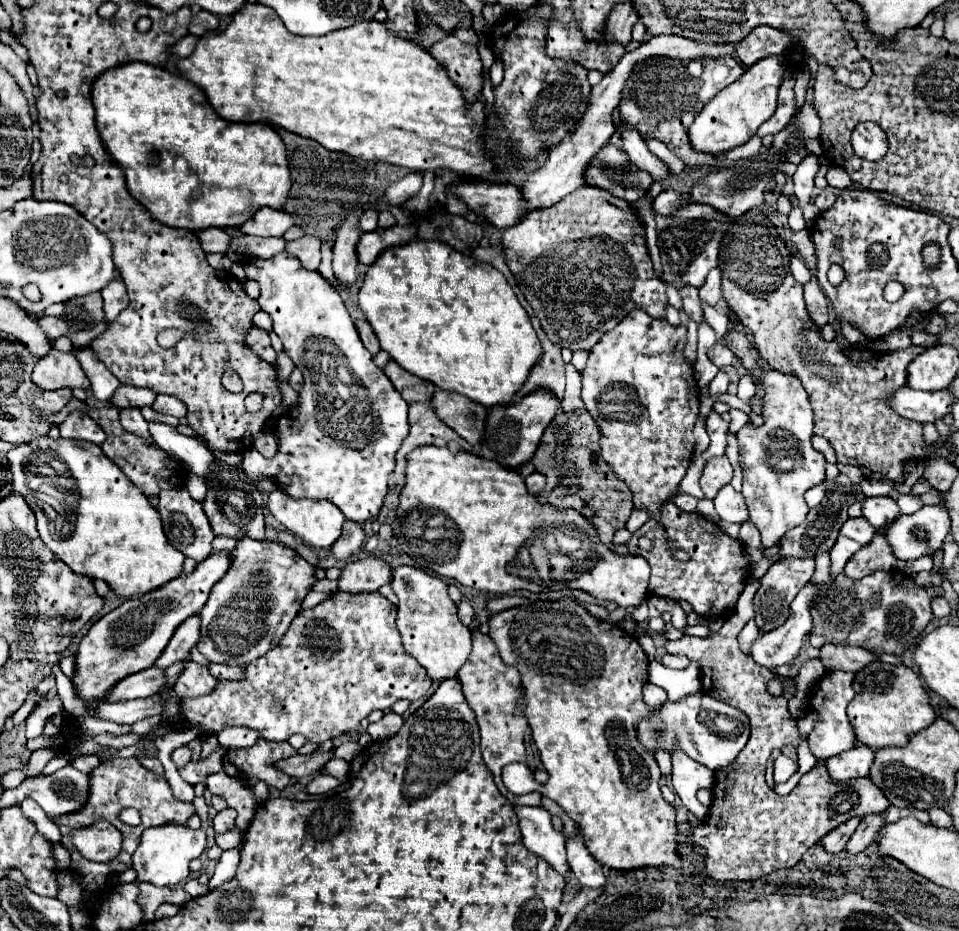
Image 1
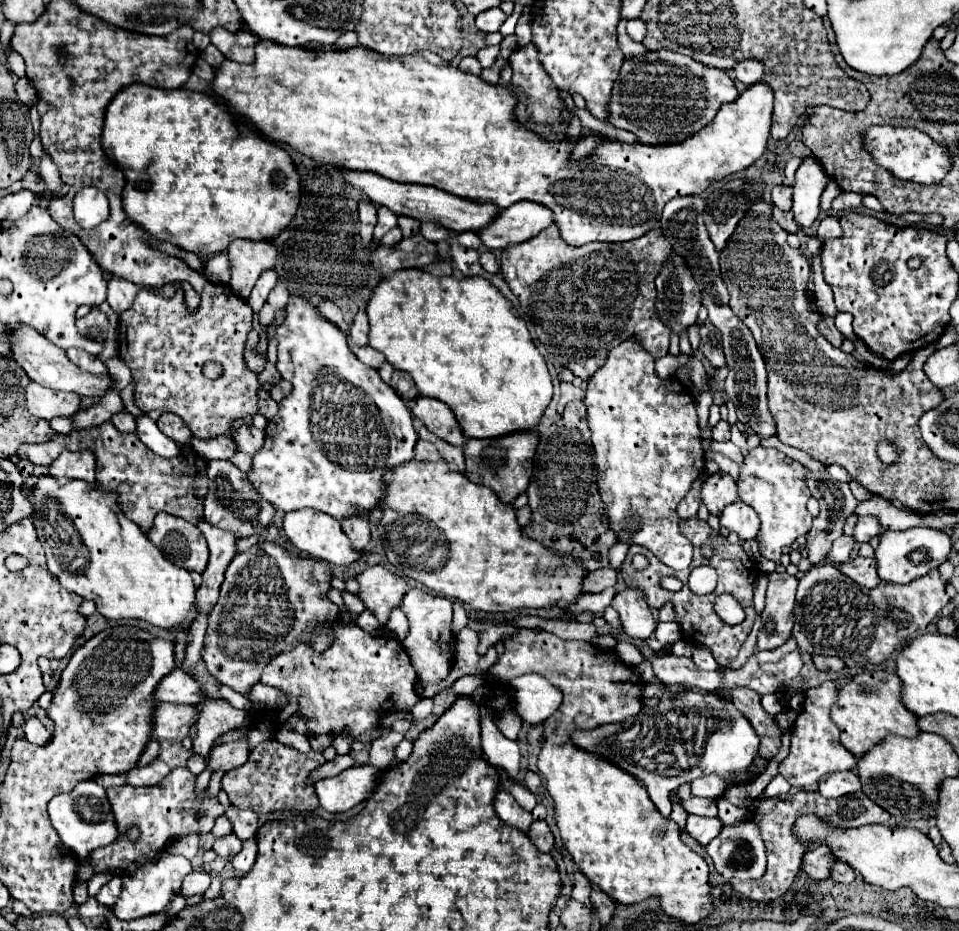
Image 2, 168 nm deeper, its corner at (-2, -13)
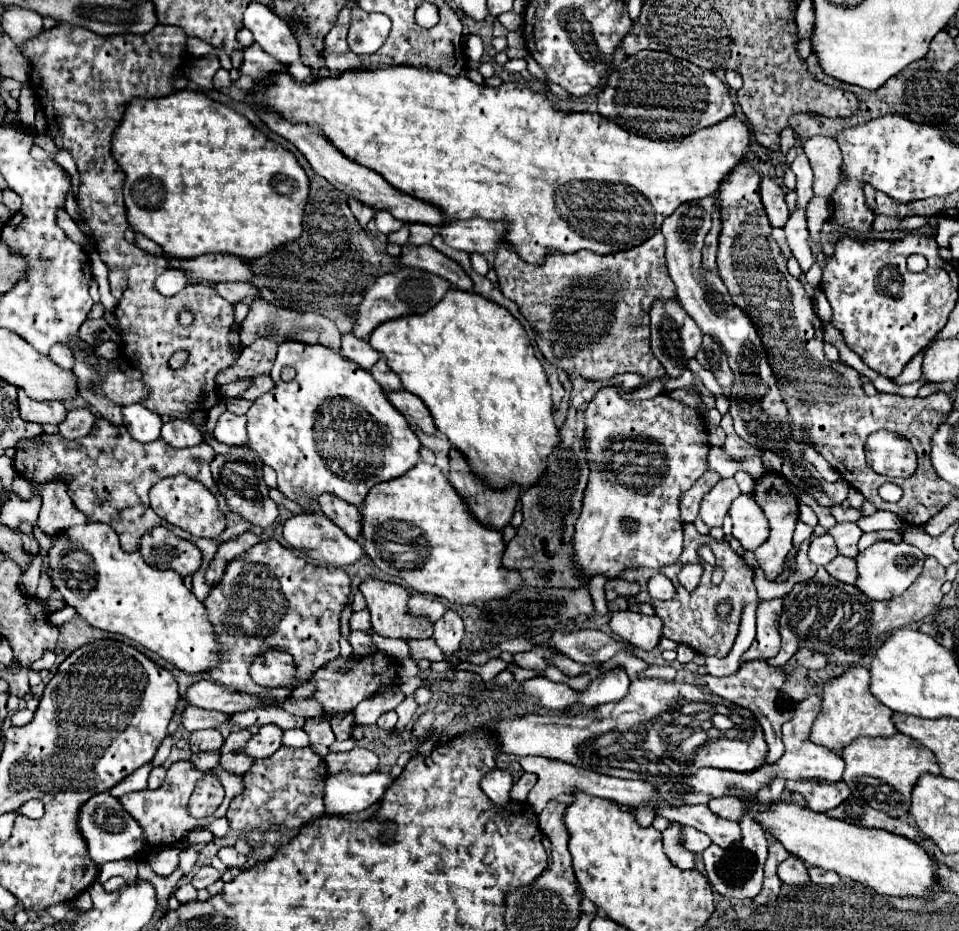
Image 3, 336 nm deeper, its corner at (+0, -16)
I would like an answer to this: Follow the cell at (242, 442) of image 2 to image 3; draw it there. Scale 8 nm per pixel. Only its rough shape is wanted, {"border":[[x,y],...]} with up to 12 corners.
{"border":[[223,412],[213,430],[229,446],[247,444],[247,418]]}

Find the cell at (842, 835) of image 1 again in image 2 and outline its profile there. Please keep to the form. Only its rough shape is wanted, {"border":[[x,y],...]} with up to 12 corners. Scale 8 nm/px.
{"border":[[827,845],[805,853],[803,871],[811,879],[829,879],[837,859]]}

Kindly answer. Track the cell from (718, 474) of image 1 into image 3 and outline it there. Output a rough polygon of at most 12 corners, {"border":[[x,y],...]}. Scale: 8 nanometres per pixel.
{"border":[[723,478],[703,496],[699,518],[723,526],[741,494],[735,478]]}

